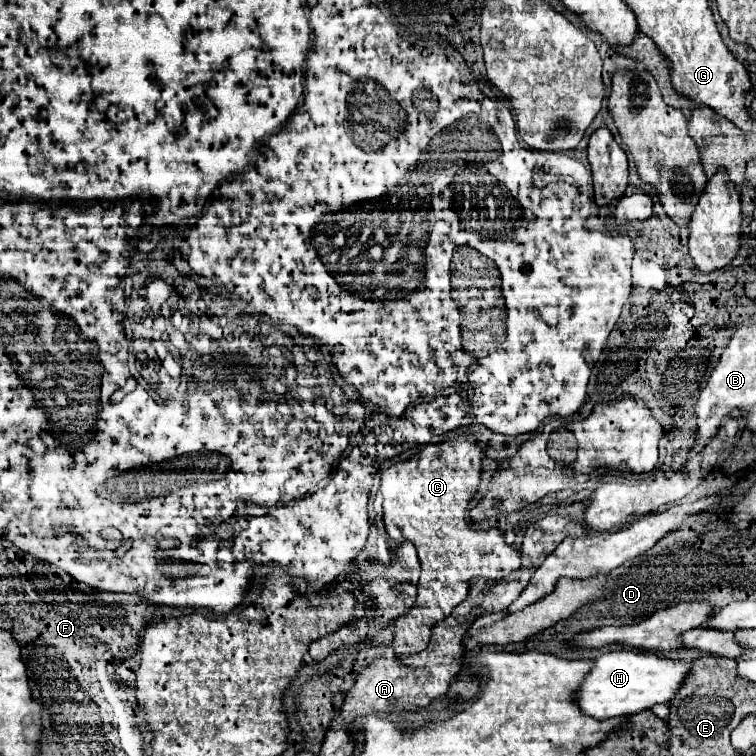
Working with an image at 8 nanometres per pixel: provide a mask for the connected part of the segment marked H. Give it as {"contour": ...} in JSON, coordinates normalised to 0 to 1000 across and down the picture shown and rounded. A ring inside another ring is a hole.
{"contour":[[[806,861],[784,874],[784,885],[771,896],[761,917],[761,927],[774,946],[782,946],[790,954],[837,946],[869,930],[885,930],[911,885],[914,874],[872,872],[866,866],[840,861]]]}

